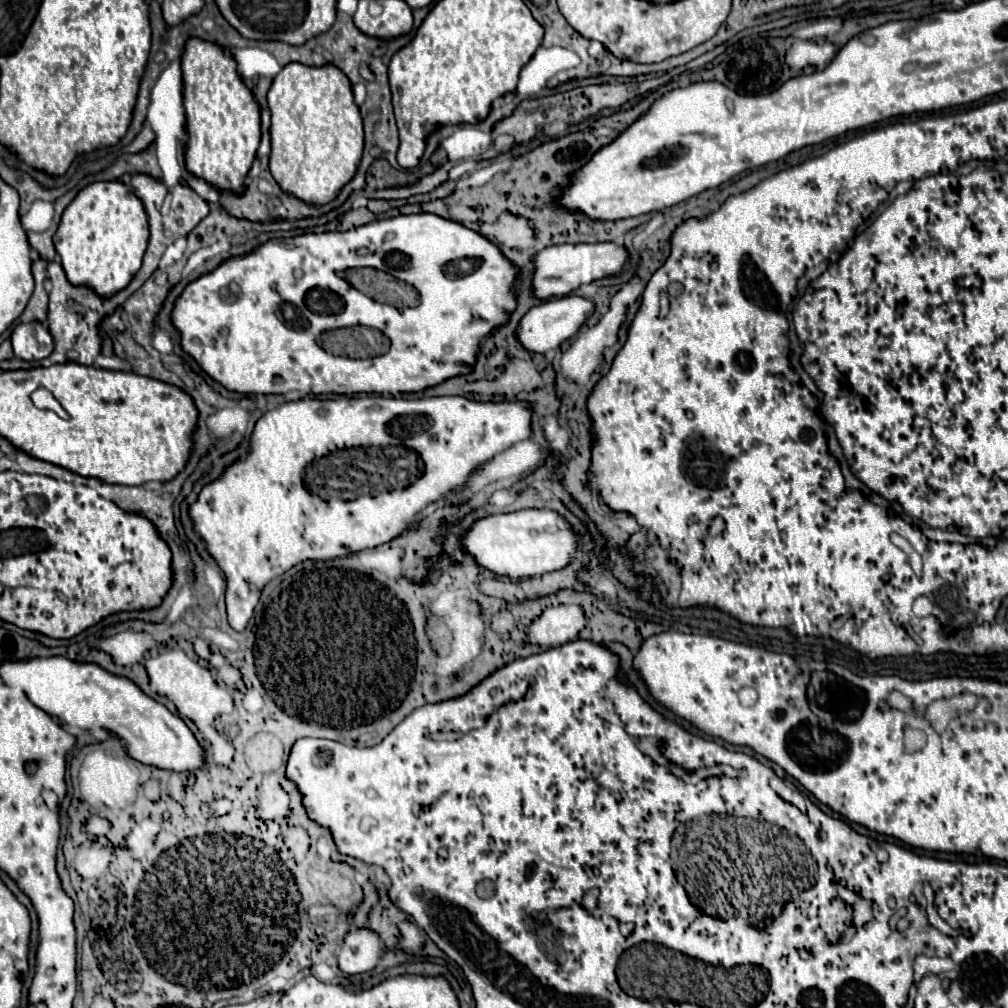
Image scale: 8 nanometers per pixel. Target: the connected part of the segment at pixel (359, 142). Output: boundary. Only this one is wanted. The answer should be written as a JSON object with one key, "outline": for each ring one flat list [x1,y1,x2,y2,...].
{"outline":[[287,64,279,76,275,76,269,90,269,110,271,110,271,176,281,186,285,194,297,200,323,206,337,198,341,188,355,176,361,156,363,156,363,122,359,108,353,102,353,92,349,78,335,66,327,64,323,68,307,68,303,64]]}

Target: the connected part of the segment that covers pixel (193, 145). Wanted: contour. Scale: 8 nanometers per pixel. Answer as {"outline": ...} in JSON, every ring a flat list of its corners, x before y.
{"outline":[[189,40,181,58,181,68,189,136,185,166,193,176,203,178,217,190,243,194,245,178,261,142,259,106,241,76,237,76,235,60,217,44]]}

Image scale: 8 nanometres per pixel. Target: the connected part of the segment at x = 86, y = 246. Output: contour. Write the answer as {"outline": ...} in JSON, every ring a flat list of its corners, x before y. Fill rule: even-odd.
{"outline":[[97,182,83,188,63,212,53,238,67,280,73,286,89,286,101,298,123,290,141,268,147,250,149,226,141,200,121,182]]}

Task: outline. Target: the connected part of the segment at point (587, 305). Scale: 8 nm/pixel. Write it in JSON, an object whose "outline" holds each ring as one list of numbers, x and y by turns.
{"outline":[[565,296,565,298,557,298,557,300,549,300,549,302,543,302,535,308,531,308,519,328,517,328,517,336,521,340,521,344,531,350,531,352,539,352,539,354,547,354,555,348,559,348,565,340,569,340,571,336,577,334,577,330,587,322,587,318,595,312,595,302,589,300,589,298,583,298,583,296]]}

